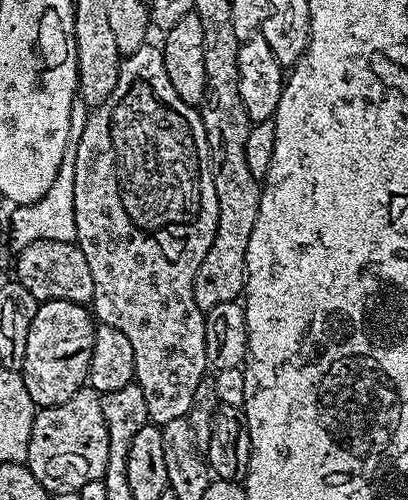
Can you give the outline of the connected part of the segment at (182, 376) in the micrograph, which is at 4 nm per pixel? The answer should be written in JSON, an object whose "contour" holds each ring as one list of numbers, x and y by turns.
{"contour":[[147,43,136,51,125,54,122,66,116,79,116,87,112,87,112,95,103,105,97,106,94,113,86,121,82,129,82,138,77,138,74,154,76,155,76,171,74,172,74,198,76,199,76,242,80,251,84,251,84,259,88,259,88,271,92,271,94,284,94,300,92,313,101,324,116,327,132,343,132,352,136,355,136,371,134,380,144,391,144,403,148,403,148,415,153,424,161,427,172,419,187,416,192,407,192,395,196,395,196,387,207,376,206,360,206,314,199,309,194,298,194,280,196,271,200,271,200,263,204,263,204,255,208,255,208,247,212,247,212,239,216,235,218,222,218,204,216,203,216,187,212,179,212,167,208,155,208,139,204,135,204,123,201,112,195,106,184,103,168,80,168,71,164,71,164,55,157,44]]}

